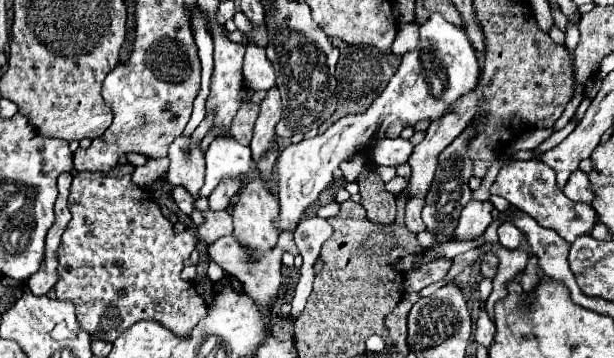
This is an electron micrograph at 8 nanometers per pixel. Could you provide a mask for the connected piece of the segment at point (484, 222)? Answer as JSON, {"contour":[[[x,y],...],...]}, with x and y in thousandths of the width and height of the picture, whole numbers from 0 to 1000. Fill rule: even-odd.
{"contour":[[[765,559],[756,575],[752,598],[749,598],[749,620],[743,631],[739,665],[746,676],[779,670],[788,654],[788,642],[798,631],[798,620],[801,620],[798,587],[801,587],[801,564],[775,564],[775,559]]]}

